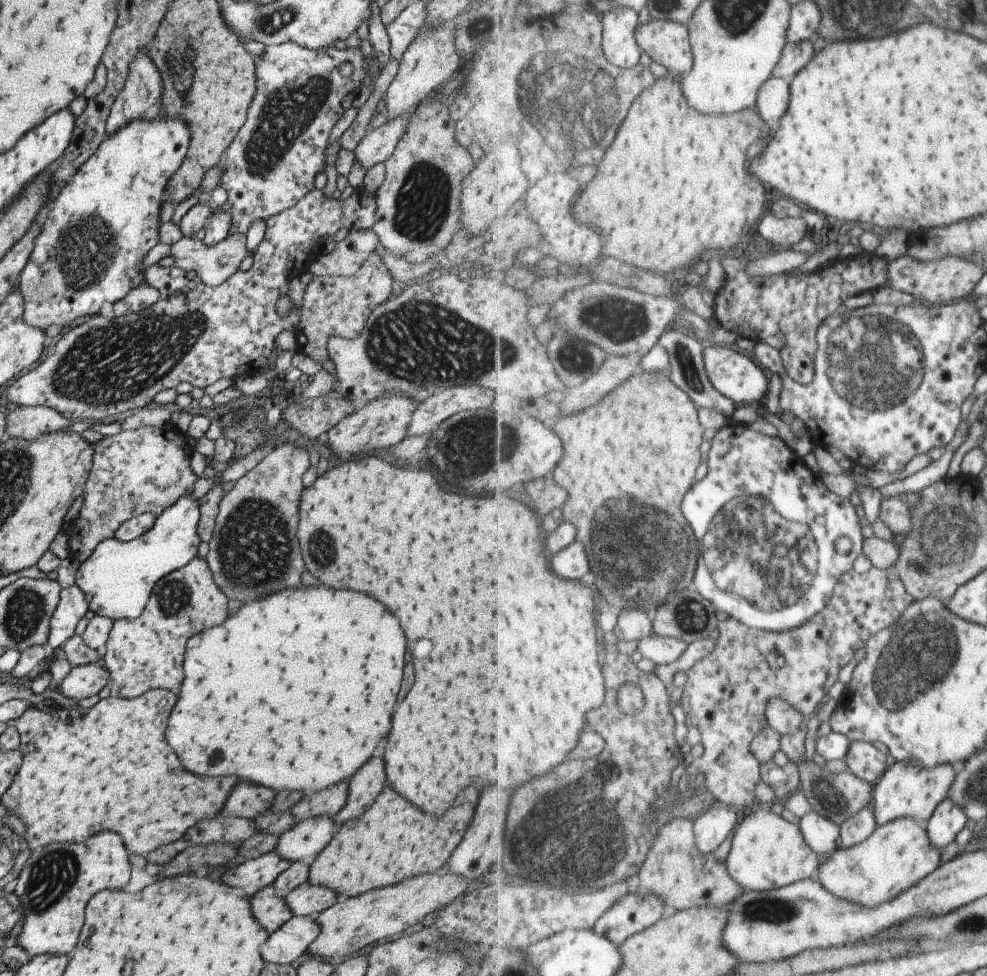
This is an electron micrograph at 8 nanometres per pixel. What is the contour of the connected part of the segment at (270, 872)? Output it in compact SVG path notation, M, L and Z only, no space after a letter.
M274 850L255 859L248 859L239 866L231 867L229 873L219 879L229 887L239 888L251 898L255 893L273 882L290 866Z

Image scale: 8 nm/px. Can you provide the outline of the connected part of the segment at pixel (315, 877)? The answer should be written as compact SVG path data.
M385 786L365 814L337 826L331 841L308 862L307 881L311 885L325 884L335 894L357 896L371 888L397 884L415 874L435 872L461 840L471 822L475 804L477 790L469 786L457 794L445 814L439 818L425 816L419 808Z

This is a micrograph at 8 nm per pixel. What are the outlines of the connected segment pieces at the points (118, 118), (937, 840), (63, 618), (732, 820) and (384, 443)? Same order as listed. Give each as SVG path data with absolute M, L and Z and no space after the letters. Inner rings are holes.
M147 47L144 50L139 50L136 54L137 56L133 58L133 62L129 64L129 72L124 88L119 92L108 112L105 122L106 136L111 136L113 132L117 132L117 128L129 124L131 120L155 120L157 115L161 113L161 88L163 86L161 86L159 70L155 68L151 58L147 56Z
M948 796L927 822L932 843L936 847L947 848L951 842L956 842L957 835L969 819L966 810Z
M72 585L60 590L58 604L49 620L49 636L46 647L50 650L61 648L73 634L83 616L89 616L87 602L83 592Z
M716 803L694 819L698 847L709 854L717 850L729 838L729 834L736 830L742 815L723 803Z
M406 394L388 395L371 400L363 408L359 408L358 412L351 412L349 416L345 416L327 432L327 446L333 456L343 460L350 460L356 454L371 454L377 448L391 448L405 438L407 424L411 420L411 412L417 408L417 404L418 402Z

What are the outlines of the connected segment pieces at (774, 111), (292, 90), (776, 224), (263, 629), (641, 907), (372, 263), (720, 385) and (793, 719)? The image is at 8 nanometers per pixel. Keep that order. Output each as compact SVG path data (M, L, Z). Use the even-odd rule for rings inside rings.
M772 75L768 82L761 87L755 108L759 109L761 116L769 121L771 126L778 126L789 108L790 96L788 78Z
M285 42L279 45L265 45L263 52L253 59L253 66L255 68L255 92L253 92L253 98L251 98L251 102L249 102L249 106L247 106L245 123L237 130L237 134L235 134L231 144L225 148L224 161L221 164L222 175L217 183L217 187L219 186L219 188L225 190L226 200L221 206L210 208L210 216L221 212L221 210L223 210L225 214L229 214L231 226L229 226L226 236L231 236L231 234L243 234L243 236L245 236L245 233L247 233L248 228L254 220L268 220L272 215L278 214L287 208L291 208L291 206L299 202L307 192L314 190L314 178L317 173L324 169L324 151L327 148L327 144L329 144L328 138L330 131L334 125L338 124L344 112L343 108L341 108L341 100L347 94L355 94L359 90L363 79L368 76L367 60L365 60L358 47L345 48L343 50L336 50L333 47L310 50L309 48L305 48L305 46L295 44L295 42ZM342 62L351 65L352 70L350 75L342 76L339 73L338 66Z
M769 211L769 214L761 221L759 233L773 244L787 246L803 240L810 230L802 217L789 217L780 221L776 214Z
M297 586L273 592L261 600L242 604L234 614L228 615L221 624L207 628L187 640L182 663L183 681L179 686L177 702L167 720L165 740L177 754L185 770L199 776L237 776L241 780L251 780L253 784L263 784L275 790L301 790L315 792L323 786L335 784L339 780L349 780L351 774L373 754L375 744L389 732L395 696L401 684L401 668L405 654L405 638L397 618L381 608L377 600L367 594L351 590L331 590L325 586Z
M628 892L597 921L594 929L622 945L666 915L666 902L660 896Z
M375 254L370 255L369 258L361 264L359 270L349 277L317 276L317 278L312 278L304 289L301 306L299 307L299 323L294 329L297 352L313 360L315 363L321 364L327 360L327 338L329 338L329 336L337 336L353 341L369 320L371 310L376 308L381 302L387 300L390 296L392 292L391 287L392 278L381 258Z
M710 344L704 349L704 363L708 377L722 395L734 400L738 406L760 405L761 398L769 390L769 380L765 372L749 358L749 353L734 346Z
M781 697L771 698L766 706L769 726L782 735L790 735L805 725L808 718L799 712L788 700Z

